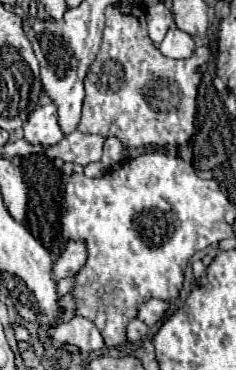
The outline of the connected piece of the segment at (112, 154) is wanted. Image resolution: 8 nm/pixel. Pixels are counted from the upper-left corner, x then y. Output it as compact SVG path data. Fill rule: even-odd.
M108 137L104 143L104 155L102 155L102 165L106 169L114 169L126 161L126 153L122 143L116 137Z

